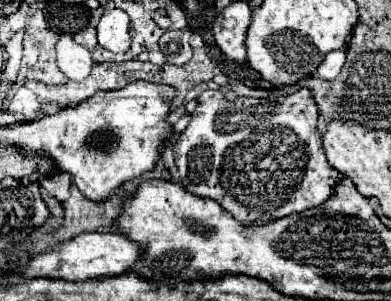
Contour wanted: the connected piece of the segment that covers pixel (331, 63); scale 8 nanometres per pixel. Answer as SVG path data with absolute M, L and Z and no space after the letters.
M331 51L323 59L323 63L319 65L319 69L317 69L315 75L317 77L323 77L323 79L335 79L339 75L343 63L345 63L345 53L343 51Z

